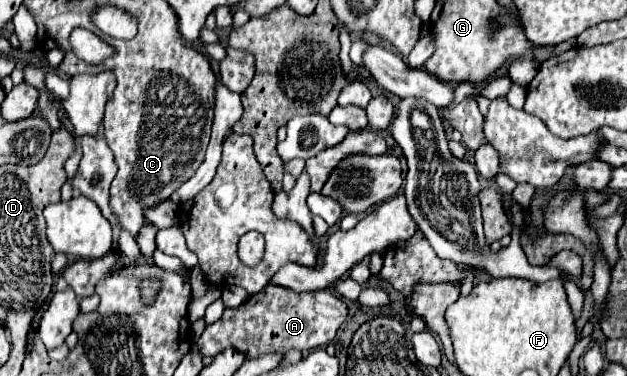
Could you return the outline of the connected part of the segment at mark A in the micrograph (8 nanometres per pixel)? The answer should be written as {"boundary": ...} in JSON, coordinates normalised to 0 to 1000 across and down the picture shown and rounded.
{"boundary":[[[426,758],[419,774],[400,785],[378,822],[359,822],[346,859],[327,870],[324,891],[314,902],[314,923],[324,949],[343,949],[356,928],[372,923],[394,955],[407,955],[439,934],[458,939],[464,923],[477,934],[493,934],[531,907],[550,843],[553,811],[522,769],[467,779],[464,769],[442,769],[442,758]]]}

